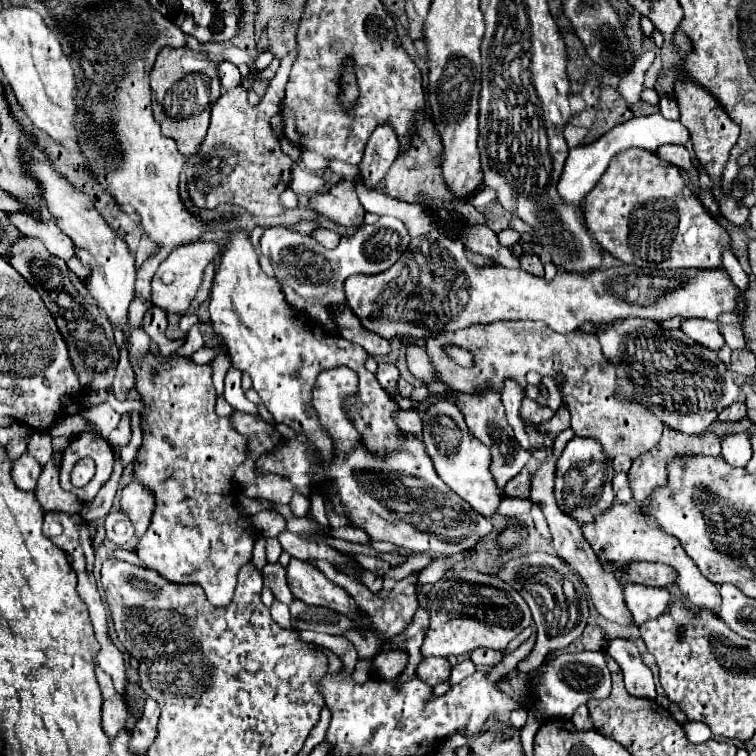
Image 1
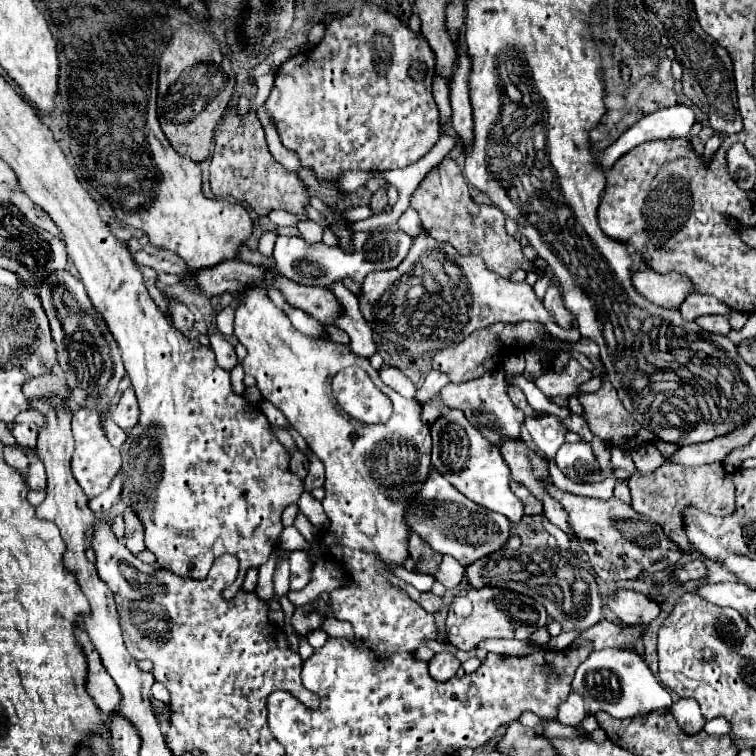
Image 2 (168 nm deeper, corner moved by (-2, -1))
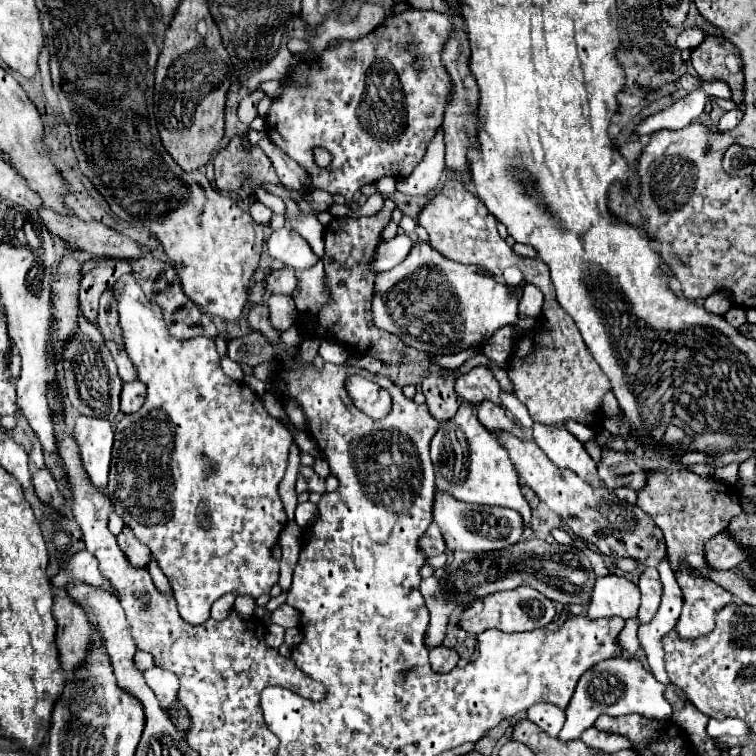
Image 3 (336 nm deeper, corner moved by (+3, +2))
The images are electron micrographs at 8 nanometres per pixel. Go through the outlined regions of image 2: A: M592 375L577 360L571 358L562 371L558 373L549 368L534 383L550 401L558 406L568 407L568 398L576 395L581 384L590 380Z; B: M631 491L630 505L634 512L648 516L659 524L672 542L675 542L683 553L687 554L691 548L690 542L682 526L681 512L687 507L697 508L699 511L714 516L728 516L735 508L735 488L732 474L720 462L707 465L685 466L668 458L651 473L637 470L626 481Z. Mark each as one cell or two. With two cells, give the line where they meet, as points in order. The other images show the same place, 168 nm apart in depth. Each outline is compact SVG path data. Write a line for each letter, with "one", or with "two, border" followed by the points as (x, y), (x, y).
A: one
B: one

